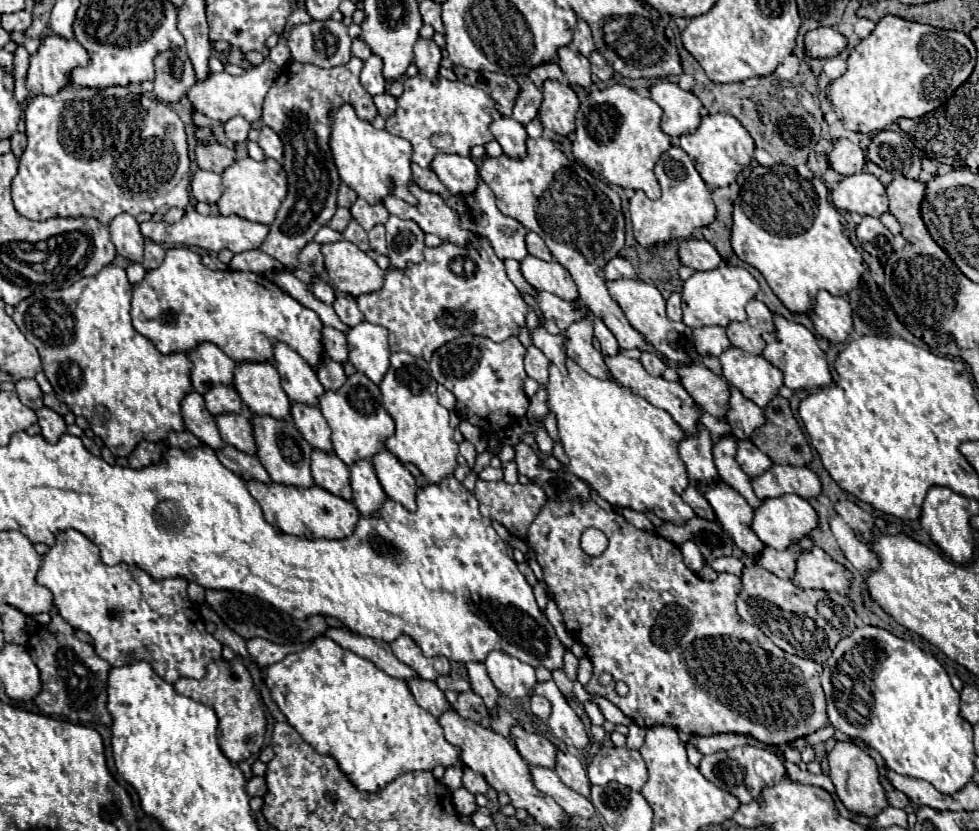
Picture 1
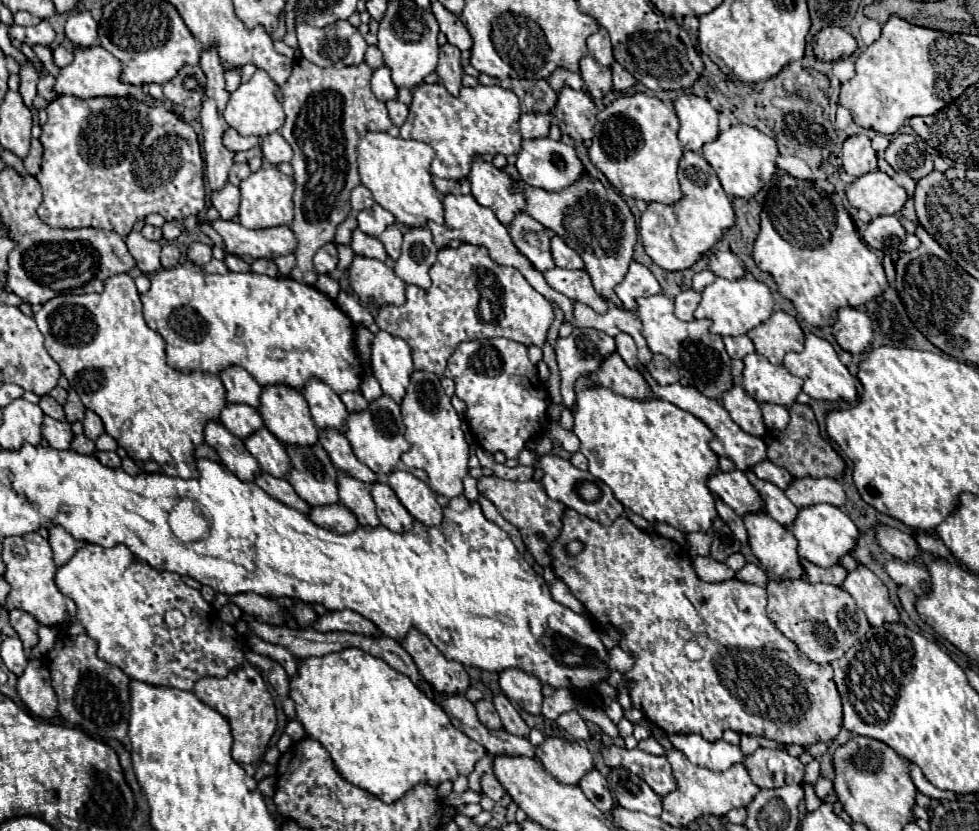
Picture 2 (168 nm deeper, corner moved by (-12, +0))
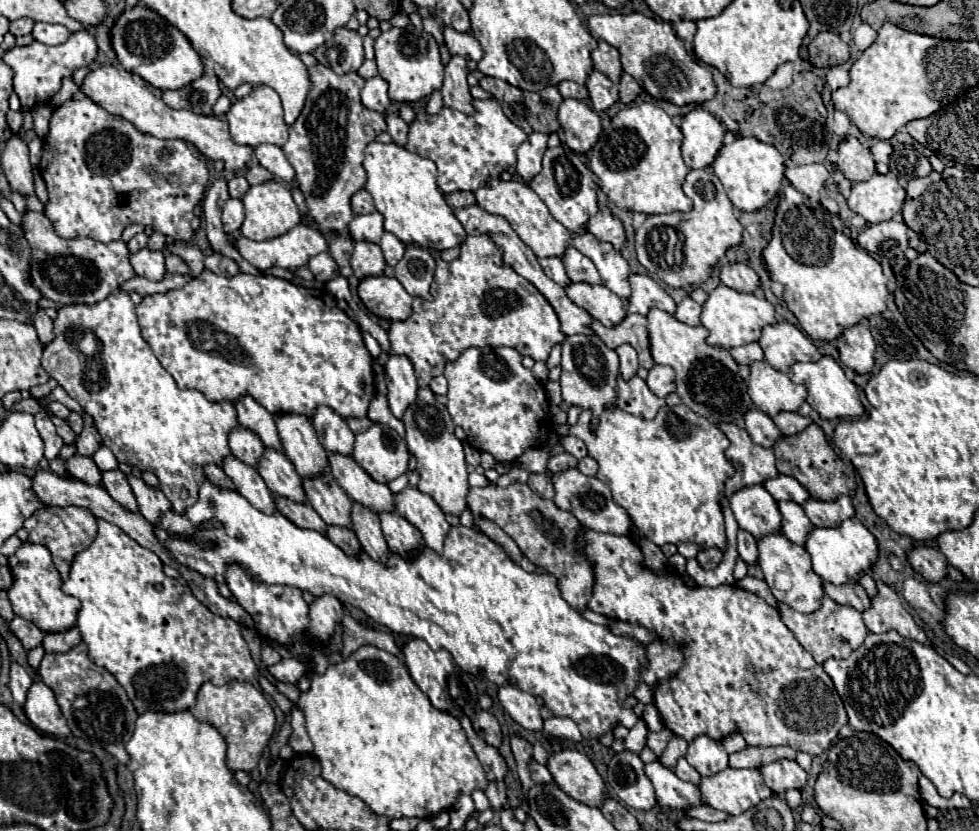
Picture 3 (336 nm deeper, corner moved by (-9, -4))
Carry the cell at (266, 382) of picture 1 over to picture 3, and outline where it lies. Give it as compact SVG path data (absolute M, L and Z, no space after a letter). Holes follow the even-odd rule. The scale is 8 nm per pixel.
M277 413L275 425L283 445L283 453L291 459L301 477L313 477L327 465L327 451L321 447L313 423L305 415Z

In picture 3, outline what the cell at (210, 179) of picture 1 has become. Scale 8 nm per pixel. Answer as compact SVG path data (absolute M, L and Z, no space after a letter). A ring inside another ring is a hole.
M229 197L225 207L223 207L223 229L227 233L237 231L241 227L241 223L243 223L243 217L245 217L243 215L243 203L239 199Z

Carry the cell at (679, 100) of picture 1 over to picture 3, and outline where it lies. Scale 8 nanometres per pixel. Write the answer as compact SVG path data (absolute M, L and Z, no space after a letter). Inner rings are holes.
M697 107L683 115L681 121L681 153L689 169L705 169L713 163L719 147L723 145L725 127L705 109Z

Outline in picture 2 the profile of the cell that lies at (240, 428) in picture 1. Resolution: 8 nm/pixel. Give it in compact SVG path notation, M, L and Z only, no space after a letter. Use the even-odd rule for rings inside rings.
M262 427L254 435L250 435L244 441L246 449L258 459L260 467L270 473L272 477L284 479L290 471L290 457L286 453L286 447L266 429Z

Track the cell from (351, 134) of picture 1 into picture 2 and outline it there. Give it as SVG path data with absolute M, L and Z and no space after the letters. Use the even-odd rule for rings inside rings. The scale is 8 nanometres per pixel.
M366 133L358 145L358 171L360 181L366 185L374 201L390 211L396 223L404 227L424 227L428 221L444 223L444 207L440 191L432 185L430 163L434 149L422 141L406 141L402 137L390 137L388 133Z

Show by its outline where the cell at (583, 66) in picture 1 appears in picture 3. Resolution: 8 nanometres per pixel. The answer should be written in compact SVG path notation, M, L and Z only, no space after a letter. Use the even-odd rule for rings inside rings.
M593 69L585 85L589 91L589 99L597 111L605 111L617 101L617 85L601 71Z

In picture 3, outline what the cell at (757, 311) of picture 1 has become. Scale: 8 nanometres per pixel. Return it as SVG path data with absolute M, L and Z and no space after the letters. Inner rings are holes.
M787 321L765 325L759 345L765 353L765 361L781 373L785 373L795 361L817 361L821 357L813 341Z

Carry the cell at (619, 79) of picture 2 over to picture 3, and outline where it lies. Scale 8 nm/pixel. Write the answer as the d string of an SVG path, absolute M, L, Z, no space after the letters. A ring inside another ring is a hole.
M627 73L621 75L621 83L619 83L619 101L621 103L631 103L637 95L641 93L641 85Z

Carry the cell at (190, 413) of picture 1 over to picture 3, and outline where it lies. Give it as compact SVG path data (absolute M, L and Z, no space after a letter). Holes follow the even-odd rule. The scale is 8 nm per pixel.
M229 455L229 457L223 459L223 471L235 483L237 491L253 507L257 507L259 511L265 511L265 513L273 513L275 511L273 493L267 489L265 481L257 473L257 469L249 467L247 463L241 463L241 459L237 459L235 455Z

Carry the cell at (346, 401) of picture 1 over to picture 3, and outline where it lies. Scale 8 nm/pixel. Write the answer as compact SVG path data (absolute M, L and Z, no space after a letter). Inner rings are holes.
M373 423L369 429L355 435L351 457L375 481L389 483L407 469L411 455L397 431L383 423Z

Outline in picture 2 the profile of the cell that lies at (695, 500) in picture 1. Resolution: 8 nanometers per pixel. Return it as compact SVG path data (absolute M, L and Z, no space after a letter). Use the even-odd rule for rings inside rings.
M716 499L716 509L718 509L718 515L726 521L726 525L732 529L732 533L740 539L740 543L742 545L748 545L748 531L746 531L746 527L744 527L744 521L742 521L742 517L738 517L724 501L720 501L720 499Z

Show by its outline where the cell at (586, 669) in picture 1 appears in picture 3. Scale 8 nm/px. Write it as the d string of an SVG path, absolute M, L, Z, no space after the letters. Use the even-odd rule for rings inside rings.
M639 683L637 685L637 691L633 691L633 697L641 703L653 703L653 689L645 683Z

